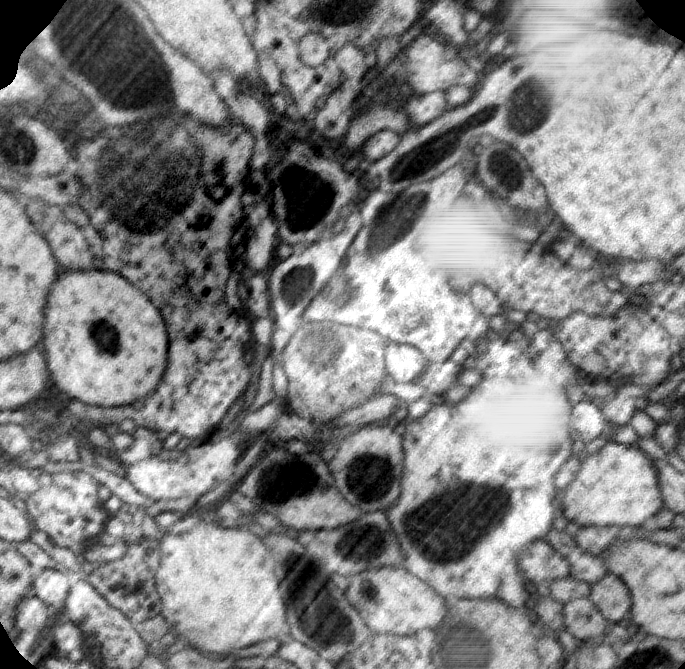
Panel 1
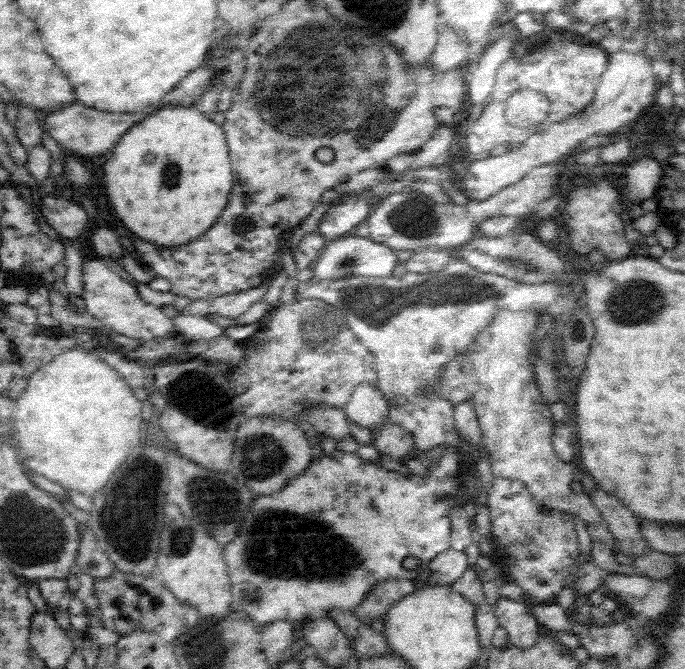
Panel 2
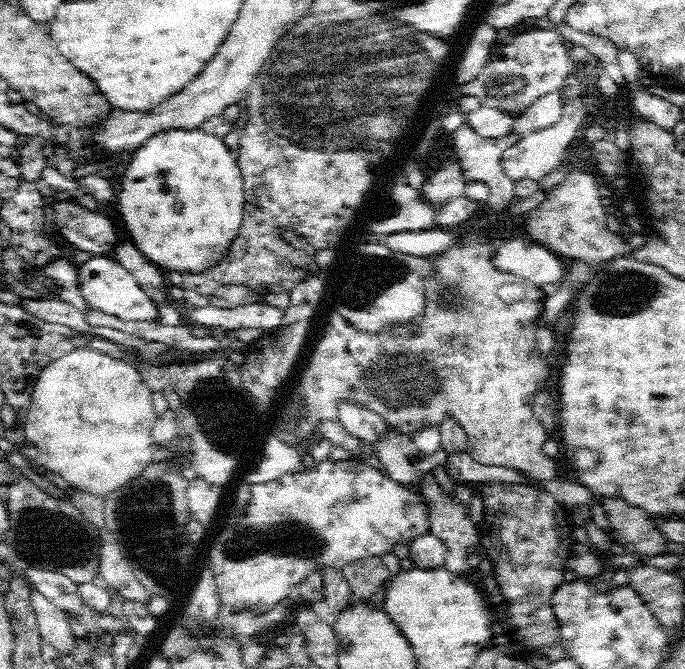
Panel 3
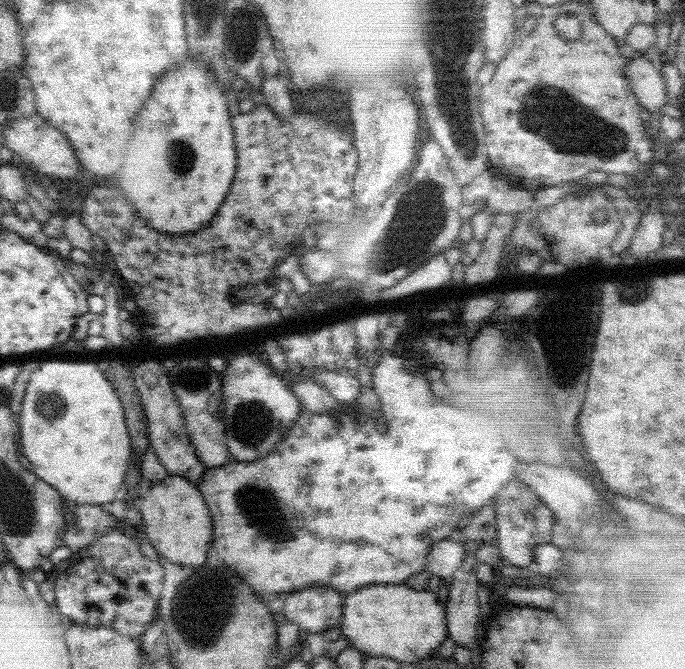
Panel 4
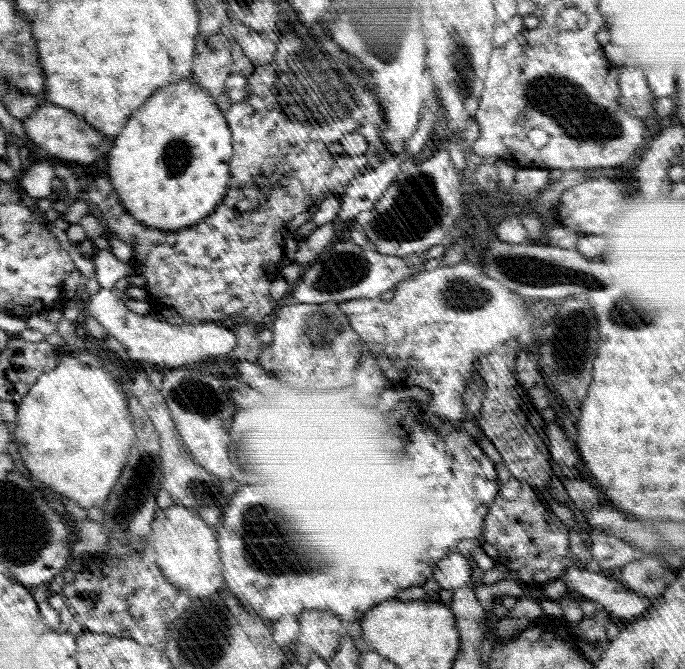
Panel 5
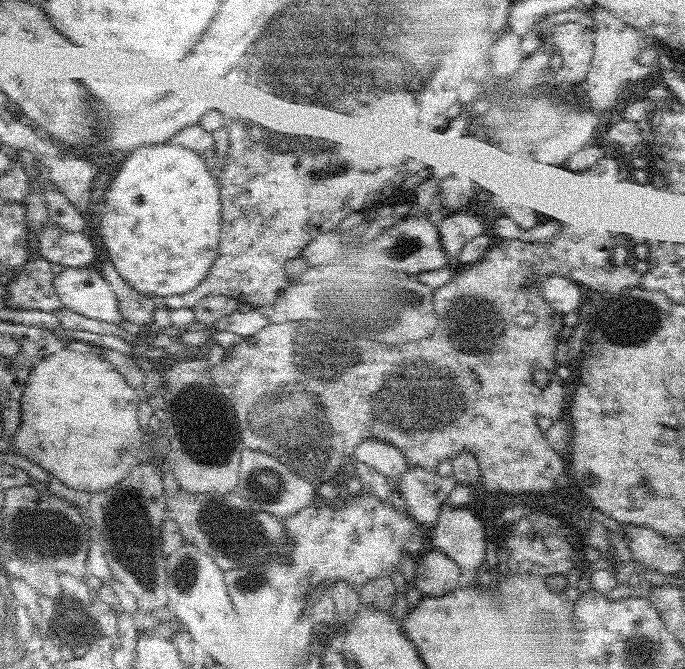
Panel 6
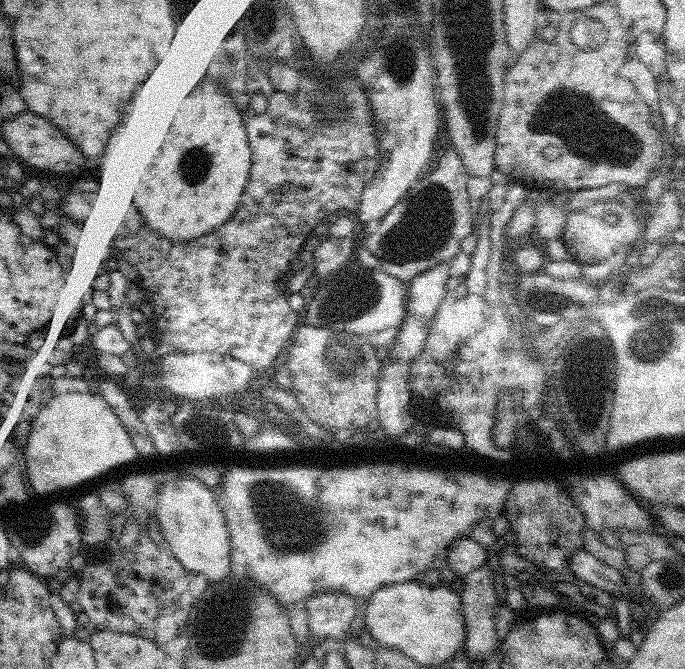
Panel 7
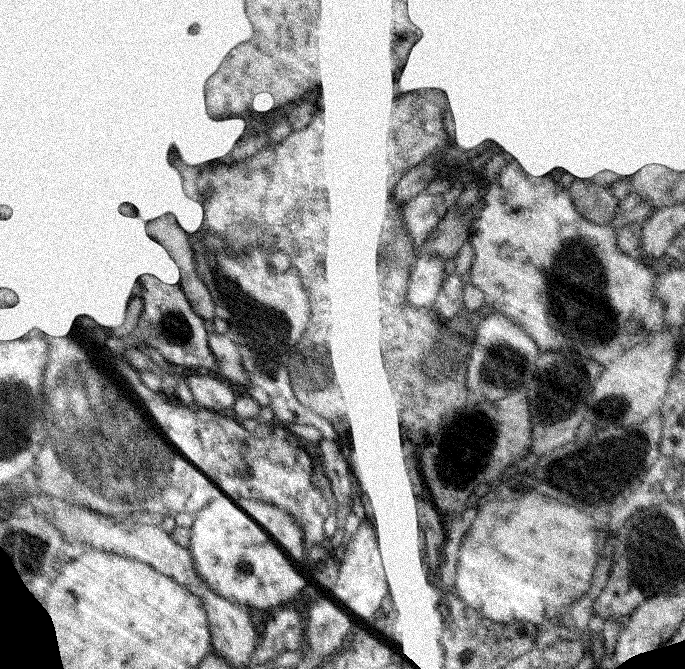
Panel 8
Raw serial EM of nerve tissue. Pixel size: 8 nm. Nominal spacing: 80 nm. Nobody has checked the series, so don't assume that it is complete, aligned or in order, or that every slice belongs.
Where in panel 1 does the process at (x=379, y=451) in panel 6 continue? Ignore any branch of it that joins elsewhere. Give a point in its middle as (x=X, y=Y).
(x=406, y=364)

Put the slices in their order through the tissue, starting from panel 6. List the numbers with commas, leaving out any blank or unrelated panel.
6, 3, 8, 2, 1, 5, 7, 4

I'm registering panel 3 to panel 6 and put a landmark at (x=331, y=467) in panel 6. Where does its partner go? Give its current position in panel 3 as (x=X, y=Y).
(x=313, y=440)

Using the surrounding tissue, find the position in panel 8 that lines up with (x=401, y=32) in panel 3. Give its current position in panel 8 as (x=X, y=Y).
(x=41, y=397)

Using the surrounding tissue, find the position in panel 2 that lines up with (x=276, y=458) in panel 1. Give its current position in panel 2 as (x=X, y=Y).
(x=208, y=375)

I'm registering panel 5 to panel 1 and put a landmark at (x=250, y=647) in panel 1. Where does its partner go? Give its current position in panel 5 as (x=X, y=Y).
(x=56, y=489)

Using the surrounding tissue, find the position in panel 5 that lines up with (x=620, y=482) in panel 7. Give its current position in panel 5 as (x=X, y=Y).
(x=603, y=499)

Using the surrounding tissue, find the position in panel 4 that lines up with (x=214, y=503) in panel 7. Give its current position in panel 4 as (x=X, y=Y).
(x=202, y=507)

